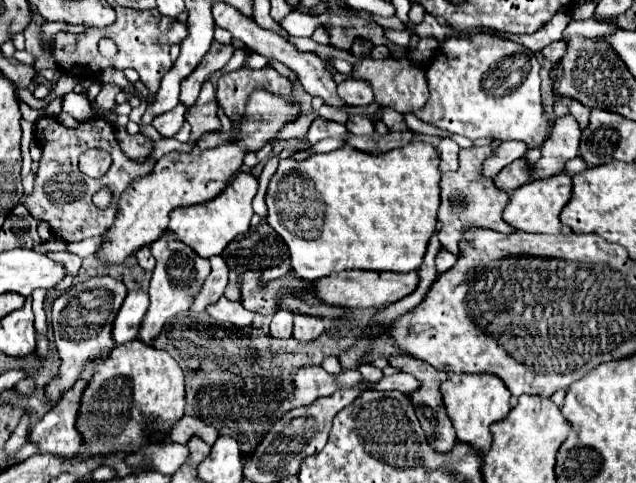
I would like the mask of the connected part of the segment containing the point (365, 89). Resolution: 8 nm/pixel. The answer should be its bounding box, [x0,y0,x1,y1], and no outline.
[337,78,375,106]

